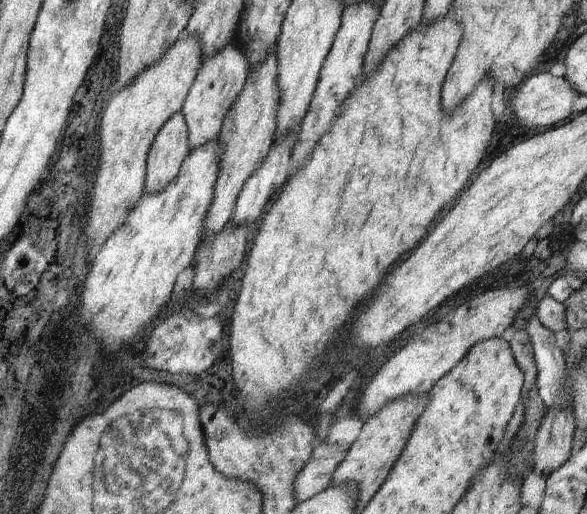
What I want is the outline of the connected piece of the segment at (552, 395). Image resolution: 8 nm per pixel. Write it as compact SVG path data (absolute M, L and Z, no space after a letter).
M533 316L523 330L529 338L537 377L533 385L545 408L561 408L568 397L564 392L565 361L563 351L554 344L553 333Z

